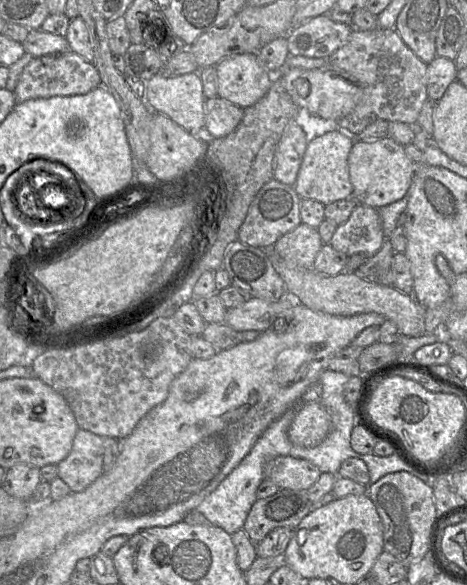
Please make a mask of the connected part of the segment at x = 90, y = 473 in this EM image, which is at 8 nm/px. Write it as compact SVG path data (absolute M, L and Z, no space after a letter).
M78 429L69 455L57 464L58 477L79 493L90 486L103 472L104 438Z

